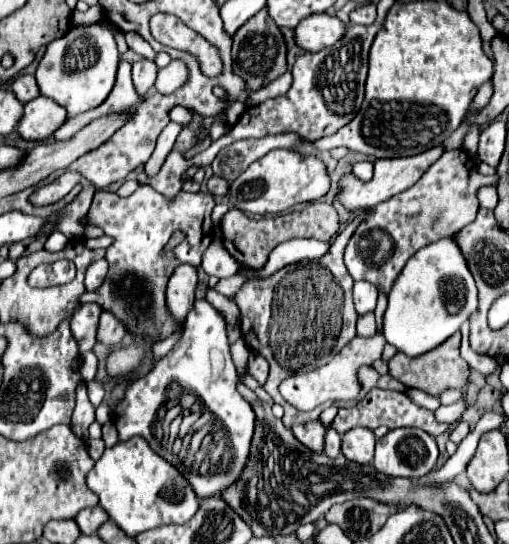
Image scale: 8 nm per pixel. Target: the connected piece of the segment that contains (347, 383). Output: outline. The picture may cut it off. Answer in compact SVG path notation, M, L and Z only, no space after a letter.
M376 333L374 337L356 337L350 345L346 345L346 349L342 349L324 367L318 367L318 369L314 369L310 373L292 375L292 377L284 379L280 383L280 393L298 411L312 411L314 407L318 407L322 403L354 399L358 395L358 391L360 391L360 385L358 385L358 379L356 379L356 371L362 365L372 365L374 361L378 361L382 357L384 345L386 345L386 341L384 341L384 337L380 333Z

